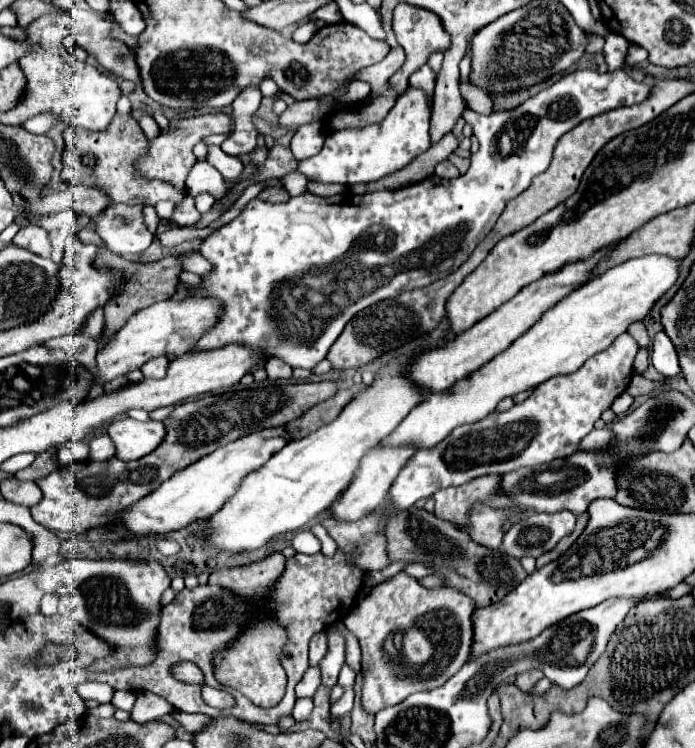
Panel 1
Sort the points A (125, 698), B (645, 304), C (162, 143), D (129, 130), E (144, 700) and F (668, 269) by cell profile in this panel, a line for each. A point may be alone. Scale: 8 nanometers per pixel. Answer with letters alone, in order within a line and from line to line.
A
B F
C
D
E

